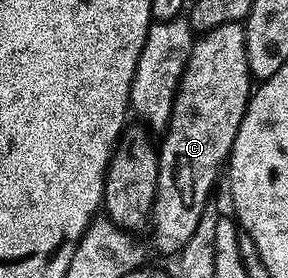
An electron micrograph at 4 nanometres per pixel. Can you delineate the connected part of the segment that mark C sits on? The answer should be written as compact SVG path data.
M242 23L217 26L202 33L194 41L187 65L180 76L179 88L173 102L172 116L162 133L159 150L159 173L157 174L157 194L151 211L149 233L155 239L155 248L159 252L177 254L189 242L201 214L209 207L207 200L215 183L219 180L219 171L224 171L228 163L231 147L239 137L241 118L247 113L247 103L253 93L253 77L249 70L249 58L245 54L245 27Z

